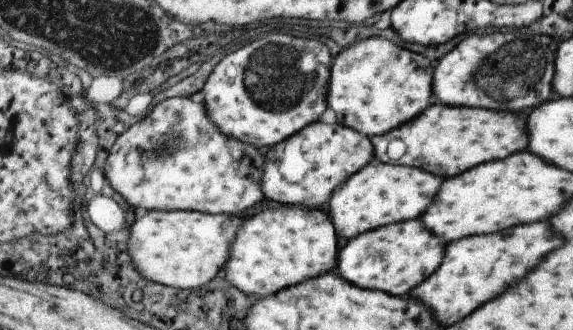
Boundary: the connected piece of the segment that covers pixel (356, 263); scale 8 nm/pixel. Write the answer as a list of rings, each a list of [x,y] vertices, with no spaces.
[[[420,219],[386,225],[343,242],[339,251],[338,271],[344,279],[362,289],[378,289],[390,295],[408,295],[408,291],[412,291],[440,267],[444,247],[446,241],[434,237]]]

